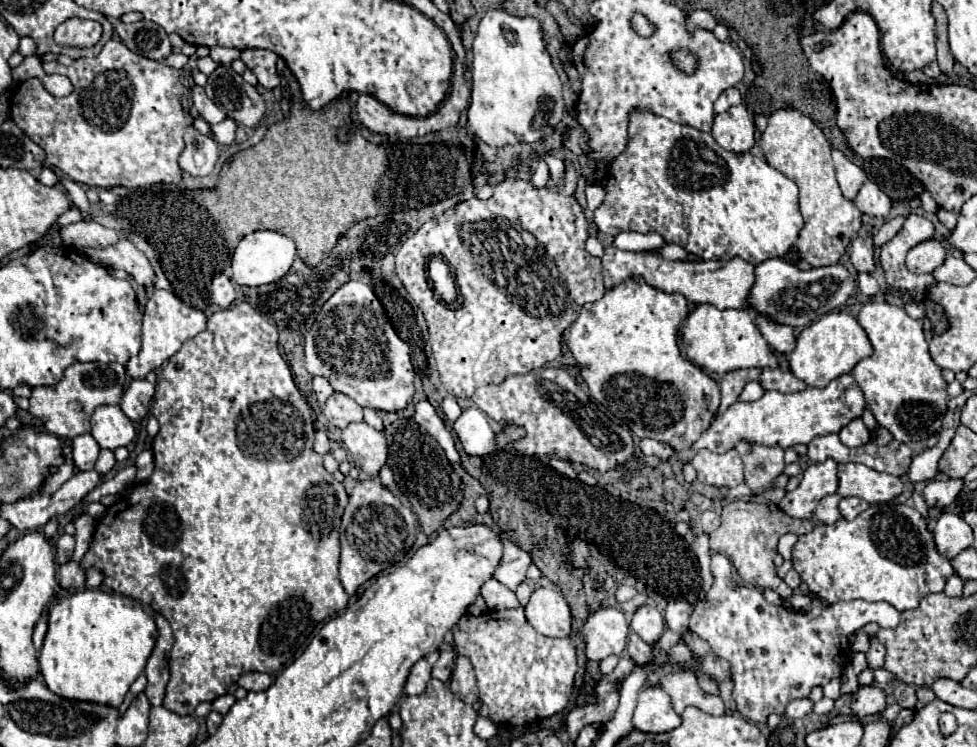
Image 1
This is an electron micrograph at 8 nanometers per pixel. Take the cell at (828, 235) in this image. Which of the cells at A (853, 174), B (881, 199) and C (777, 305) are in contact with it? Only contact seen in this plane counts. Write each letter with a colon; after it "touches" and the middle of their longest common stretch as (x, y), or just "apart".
A: touches (836, 178)
B: touches (856, 207)
C: touches (825, 265)

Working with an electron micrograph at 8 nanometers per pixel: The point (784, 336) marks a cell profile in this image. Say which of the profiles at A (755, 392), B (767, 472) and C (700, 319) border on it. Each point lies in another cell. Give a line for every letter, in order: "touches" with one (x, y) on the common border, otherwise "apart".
A: apart
B: apart
C: touches (763, 336)

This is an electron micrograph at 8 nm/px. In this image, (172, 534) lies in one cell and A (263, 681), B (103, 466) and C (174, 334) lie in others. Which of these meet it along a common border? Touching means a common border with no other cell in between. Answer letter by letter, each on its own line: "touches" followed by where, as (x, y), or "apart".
A: touches (256, 671)
B: apart
C: touches (189, 338)

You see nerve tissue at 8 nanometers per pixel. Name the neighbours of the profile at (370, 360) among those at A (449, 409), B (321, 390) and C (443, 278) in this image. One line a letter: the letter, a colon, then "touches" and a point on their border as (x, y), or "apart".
A: apart
B: touches (326, 380)
C: apart

